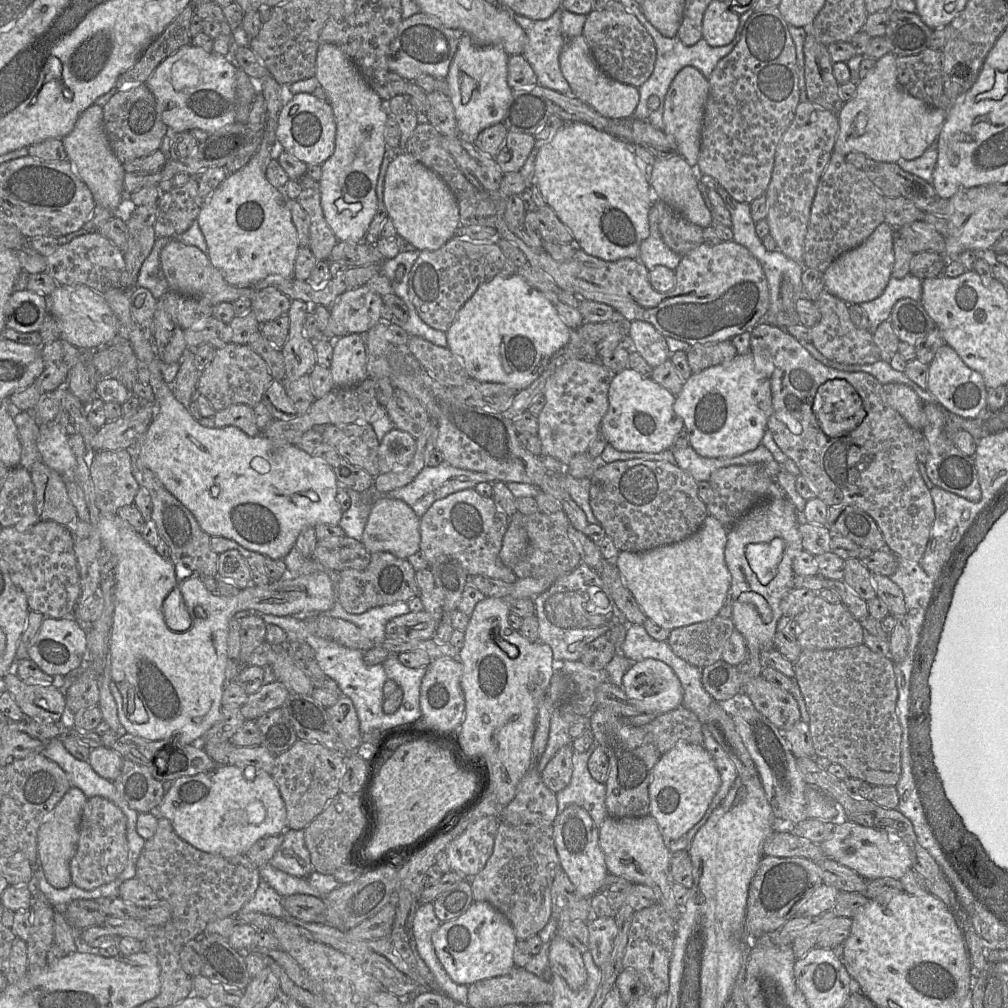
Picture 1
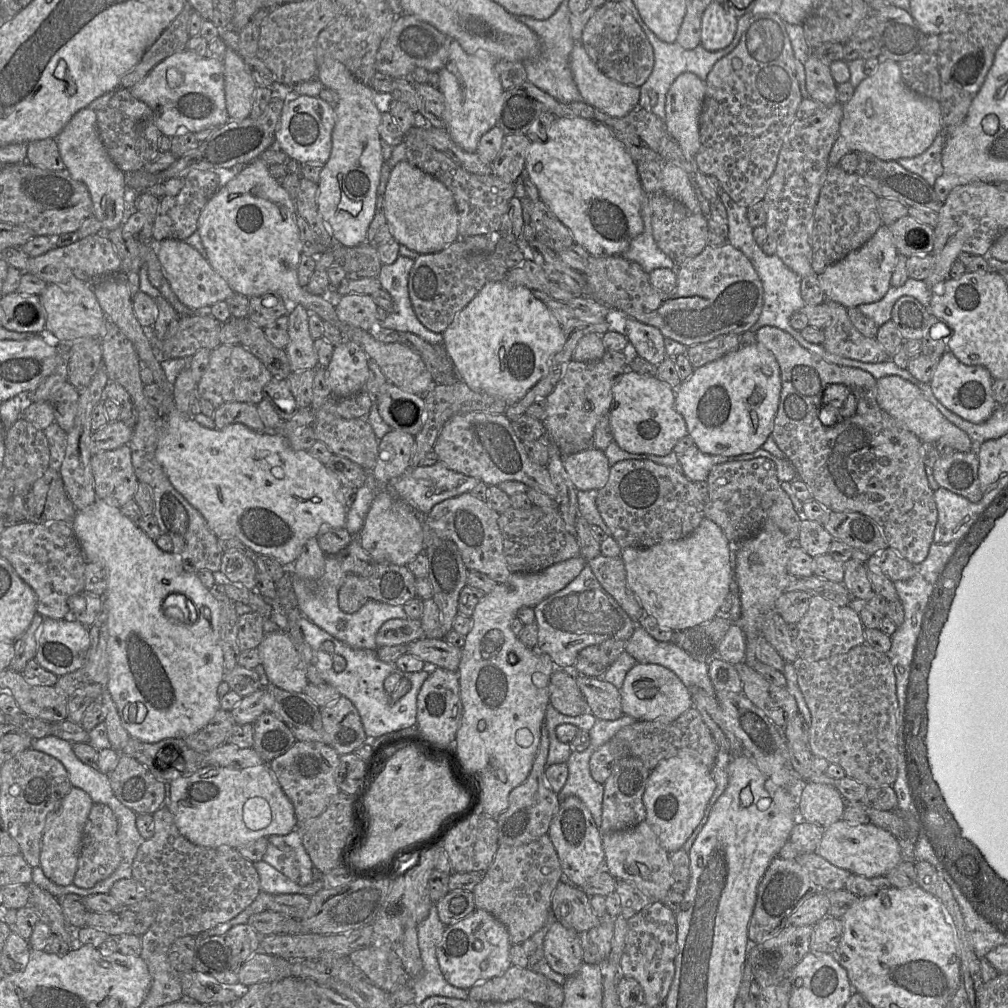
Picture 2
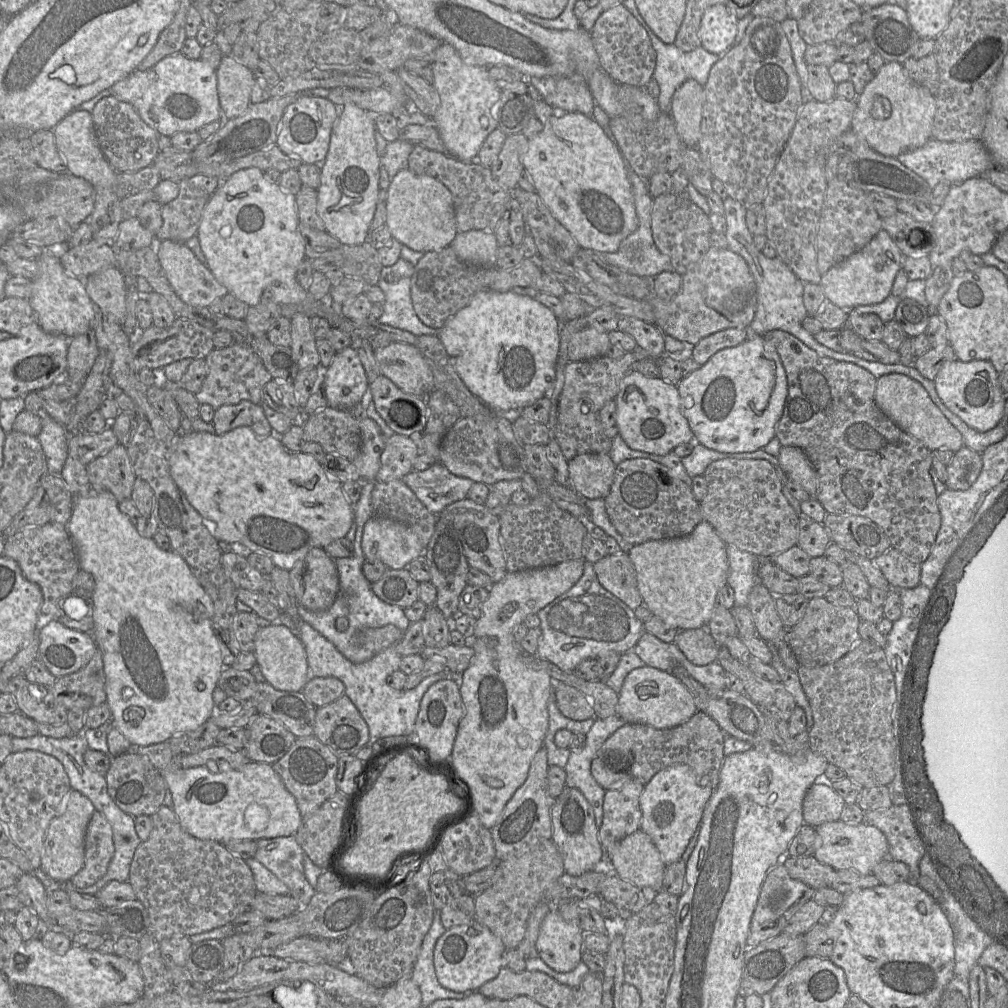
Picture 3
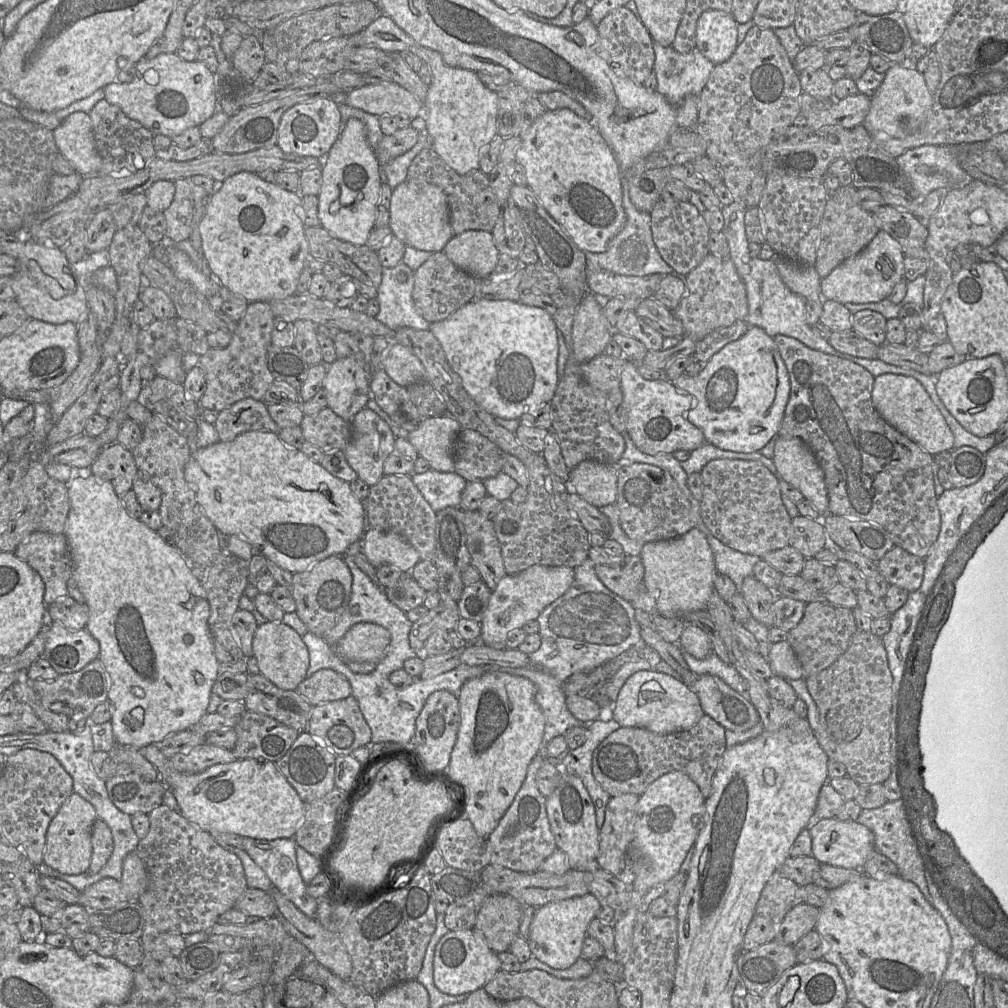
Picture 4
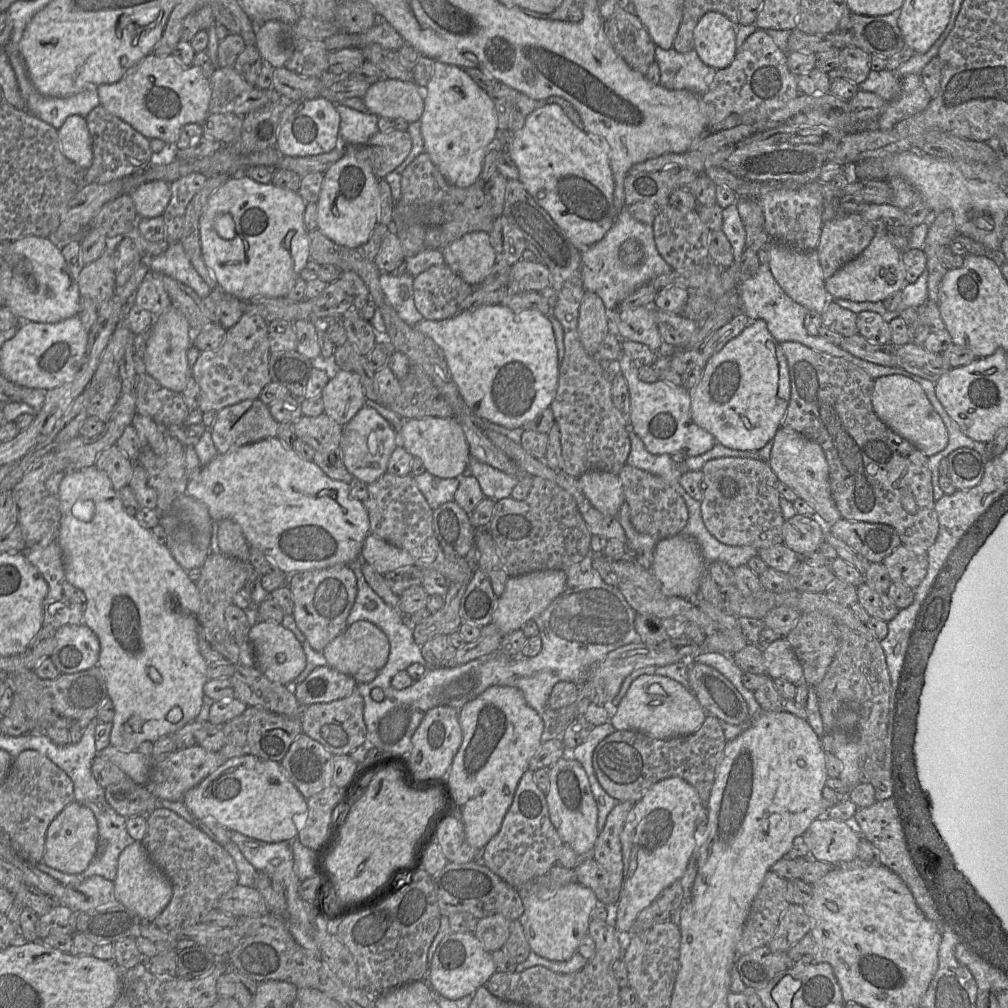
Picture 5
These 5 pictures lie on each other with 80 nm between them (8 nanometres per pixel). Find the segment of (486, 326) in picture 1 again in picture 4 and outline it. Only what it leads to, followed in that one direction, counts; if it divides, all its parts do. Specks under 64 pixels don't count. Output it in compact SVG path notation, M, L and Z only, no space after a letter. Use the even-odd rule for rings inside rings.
M471 300L445 320L431 323L429 331L442 346L447 361L457 373L467 393L494 417L518 419L552 400L559 377L556 323L546 310L512 300Z

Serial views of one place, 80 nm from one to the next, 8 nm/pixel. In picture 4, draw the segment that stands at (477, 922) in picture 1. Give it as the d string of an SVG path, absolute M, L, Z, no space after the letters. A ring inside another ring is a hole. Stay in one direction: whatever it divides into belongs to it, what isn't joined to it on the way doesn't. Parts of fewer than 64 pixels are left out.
M475 926L467 930L449 931L438 942L433 962L435 986L448 995L470 994L483 988L501 969L497 953L492 951L483 933Z

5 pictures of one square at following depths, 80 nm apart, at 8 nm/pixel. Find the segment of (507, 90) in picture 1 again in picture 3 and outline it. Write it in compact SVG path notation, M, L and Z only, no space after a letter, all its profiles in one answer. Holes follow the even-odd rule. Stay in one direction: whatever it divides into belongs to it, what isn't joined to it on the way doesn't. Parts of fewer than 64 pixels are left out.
M448 43L439 45L429 65L435 77L433 86L440 97L439 109L435 117L429 119L438 128L449 155L463 162L473 162L487 136L498 128L495 108L502 90L489 77L488 67L464 63L456 49Z

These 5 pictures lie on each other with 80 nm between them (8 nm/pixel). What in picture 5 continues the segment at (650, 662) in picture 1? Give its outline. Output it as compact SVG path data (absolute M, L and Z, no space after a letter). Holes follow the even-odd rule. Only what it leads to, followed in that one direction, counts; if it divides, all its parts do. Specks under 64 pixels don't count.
M657 674L641 675L633 681L610 723L618 730L635 730L666 740L696 732L707 716L692 690L672 678Z

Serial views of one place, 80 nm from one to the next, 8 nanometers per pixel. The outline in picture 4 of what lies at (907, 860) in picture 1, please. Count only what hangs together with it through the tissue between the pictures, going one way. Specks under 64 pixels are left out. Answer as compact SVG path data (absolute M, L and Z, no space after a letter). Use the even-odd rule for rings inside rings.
M837 818L819 820L810 828L812 838L812 856L820 864L842 867L846 869L862 869L874 848L874 835L857 821L841 821Z

